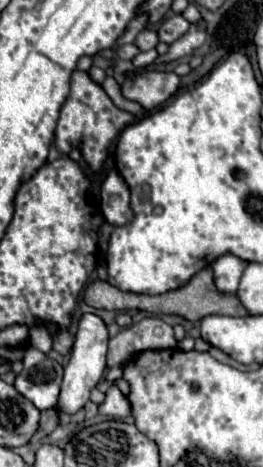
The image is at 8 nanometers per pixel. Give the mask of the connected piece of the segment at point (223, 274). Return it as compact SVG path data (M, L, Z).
M224 254L220 256L214 264L212 264L212 270L214 270L214 284L216 284L216 290L220 294L234 294L238 290L238 282L242 278L242 272L244 272L244 266L246 262L232 256L232 254Z

